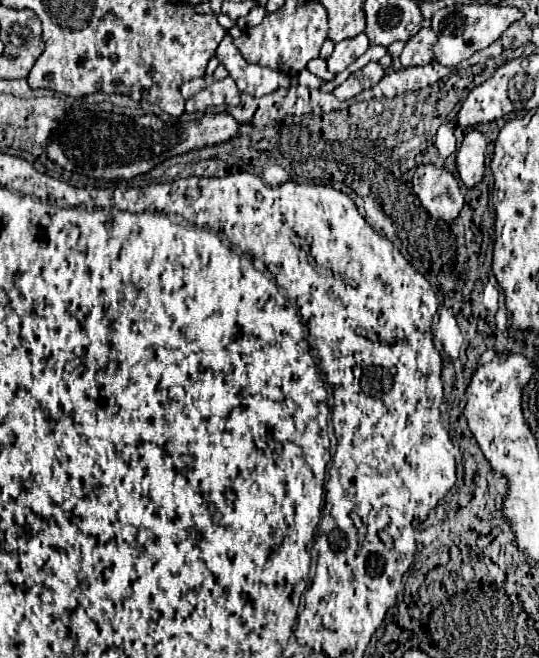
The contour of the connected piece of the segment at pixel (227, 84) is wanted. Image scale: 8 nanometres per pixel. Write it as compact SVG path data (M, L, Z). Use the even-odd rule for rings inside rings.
M223 78L223 80L217 80L213 86L207 86L209 88L209 96L211 96L211 104L219 106L219 104L227 104L227 106L239 106L239 90L235 86L235 80L233 78Z

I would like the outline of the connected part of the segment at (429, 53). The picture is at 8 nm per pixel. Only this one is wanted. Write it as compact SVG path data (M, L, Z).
M431 28L419 30L415 36L411 36L401 52L401 64L407 66L425 66L433 62L433 44L437 42L437 36Z

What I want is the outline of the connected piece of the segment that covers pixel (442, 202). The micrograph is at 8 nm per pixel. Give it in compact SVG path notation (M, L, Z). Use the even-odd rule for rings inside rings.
M425 164L415 170L413 192L425 210L443 222L453 222L465 204L455 176L435 164Z

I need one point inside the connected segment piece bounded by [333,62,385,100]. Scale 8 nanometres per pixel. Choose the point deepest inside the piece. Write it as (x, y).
(367, 77)

